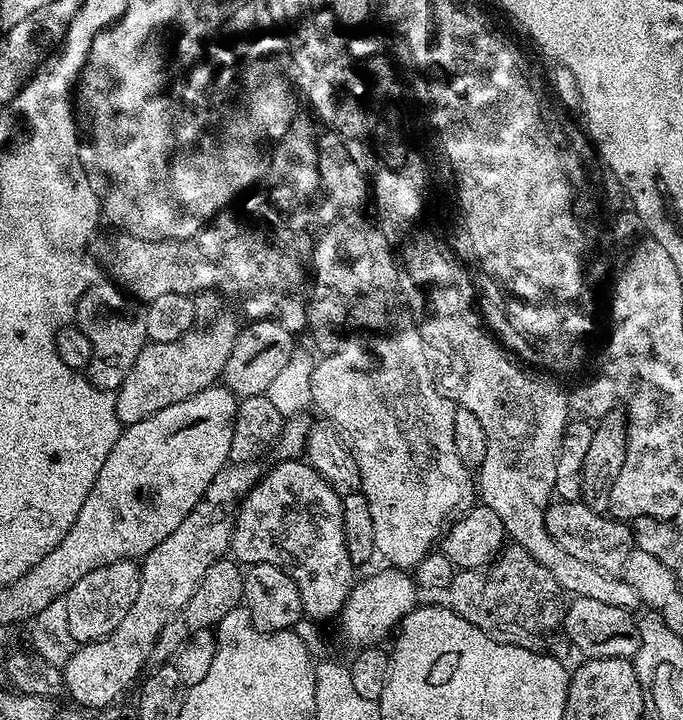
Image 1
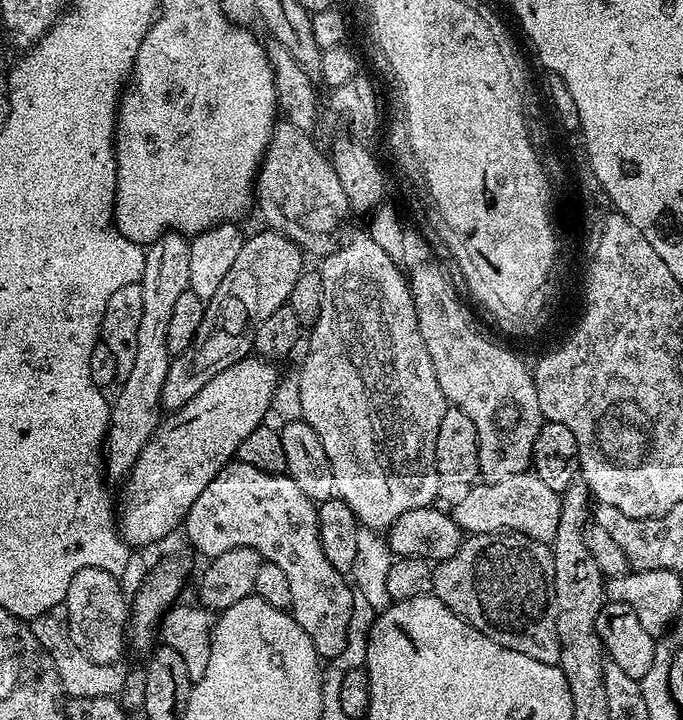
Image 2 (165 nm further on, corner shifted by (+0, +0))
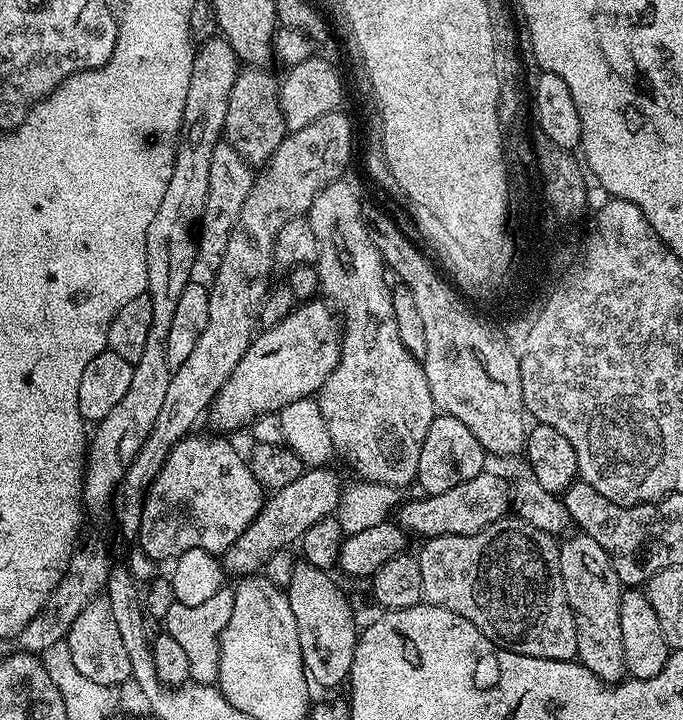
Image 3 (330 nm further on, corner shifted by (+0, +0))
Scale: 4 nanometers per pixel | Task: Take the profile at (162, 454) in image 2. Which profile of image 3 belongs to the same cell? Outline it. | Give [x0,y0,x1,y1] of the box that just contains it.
[210,298,342,434]

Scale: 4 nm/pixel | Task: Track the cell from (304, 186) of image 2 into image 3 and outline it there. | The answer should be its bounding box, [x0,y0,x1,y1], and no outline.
[223,66,286,166]

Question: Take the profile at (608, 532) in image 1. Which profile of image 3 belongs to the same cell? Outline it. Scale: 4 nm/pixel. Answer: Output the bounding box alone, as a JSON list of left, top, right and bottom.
[398,470,510,538]

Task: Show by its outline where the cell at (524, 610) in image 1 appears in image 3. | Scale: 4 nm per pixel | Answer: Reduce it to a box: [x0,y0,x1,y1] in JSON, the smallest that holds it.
[418,514,578,660]

